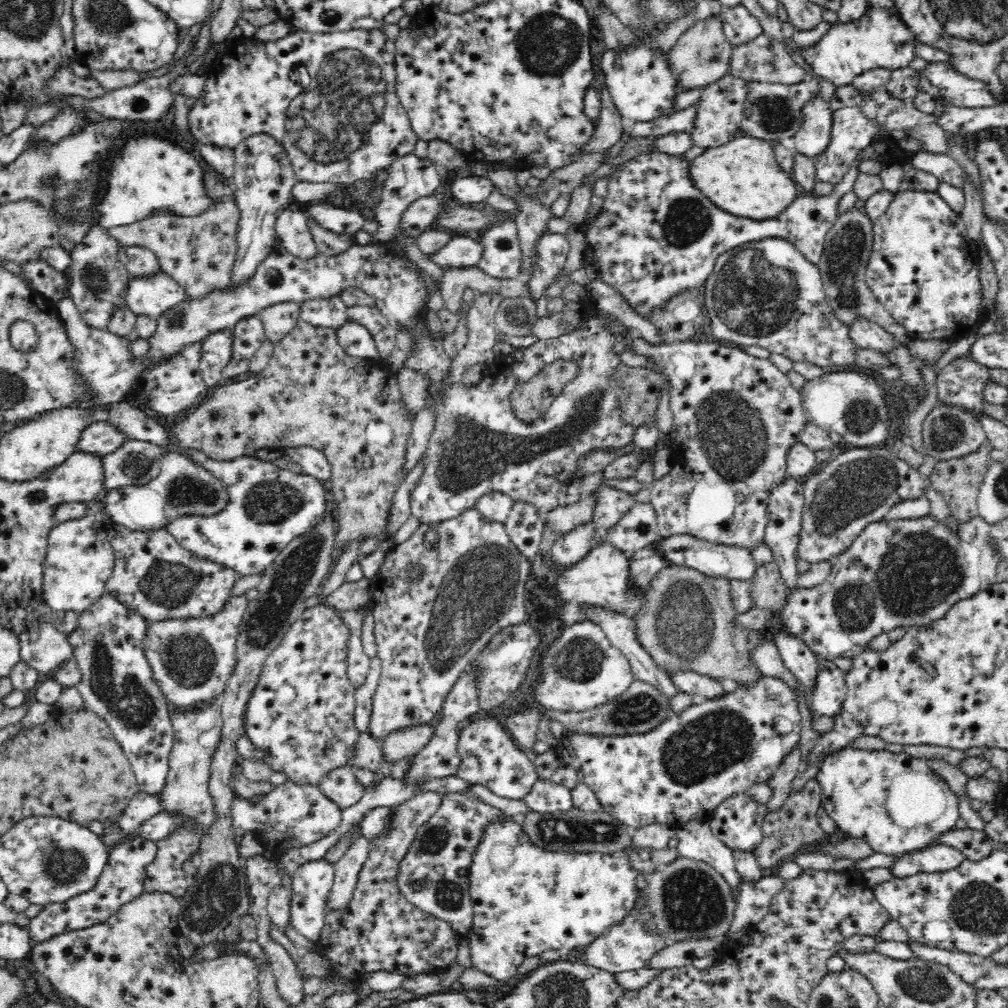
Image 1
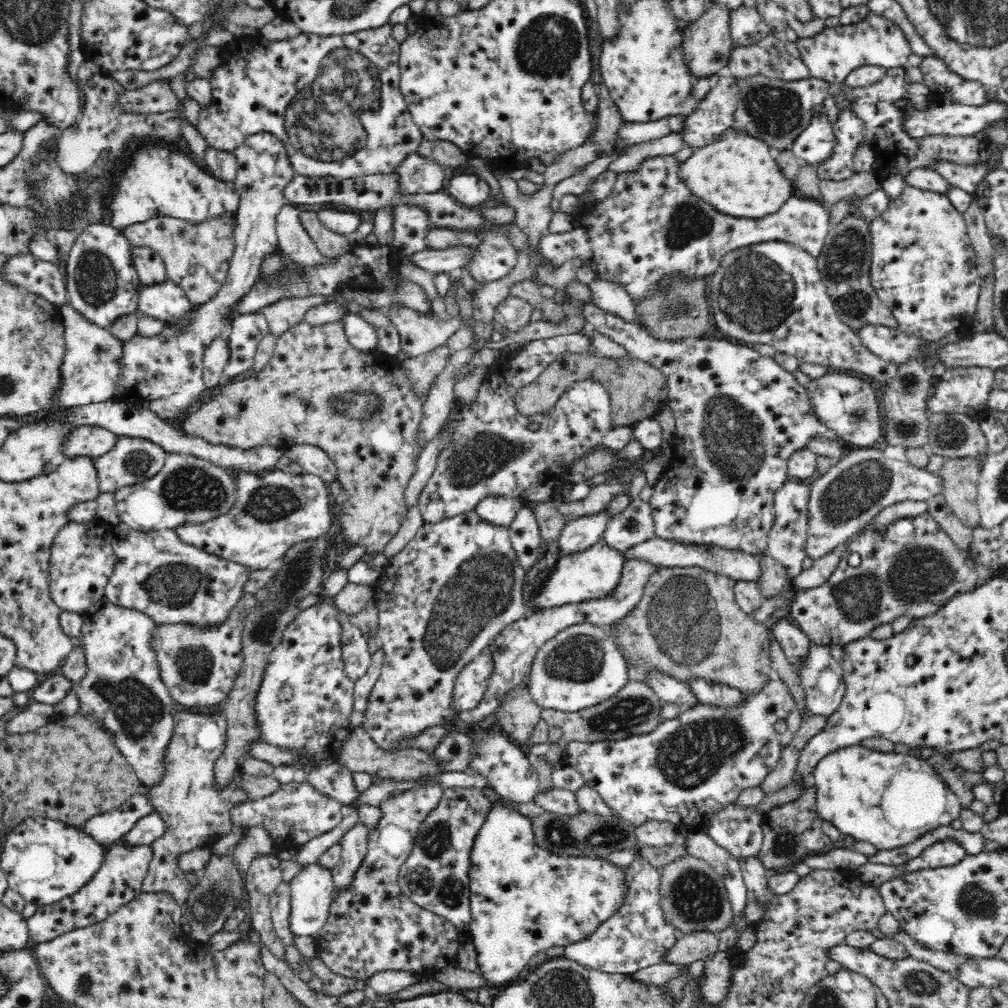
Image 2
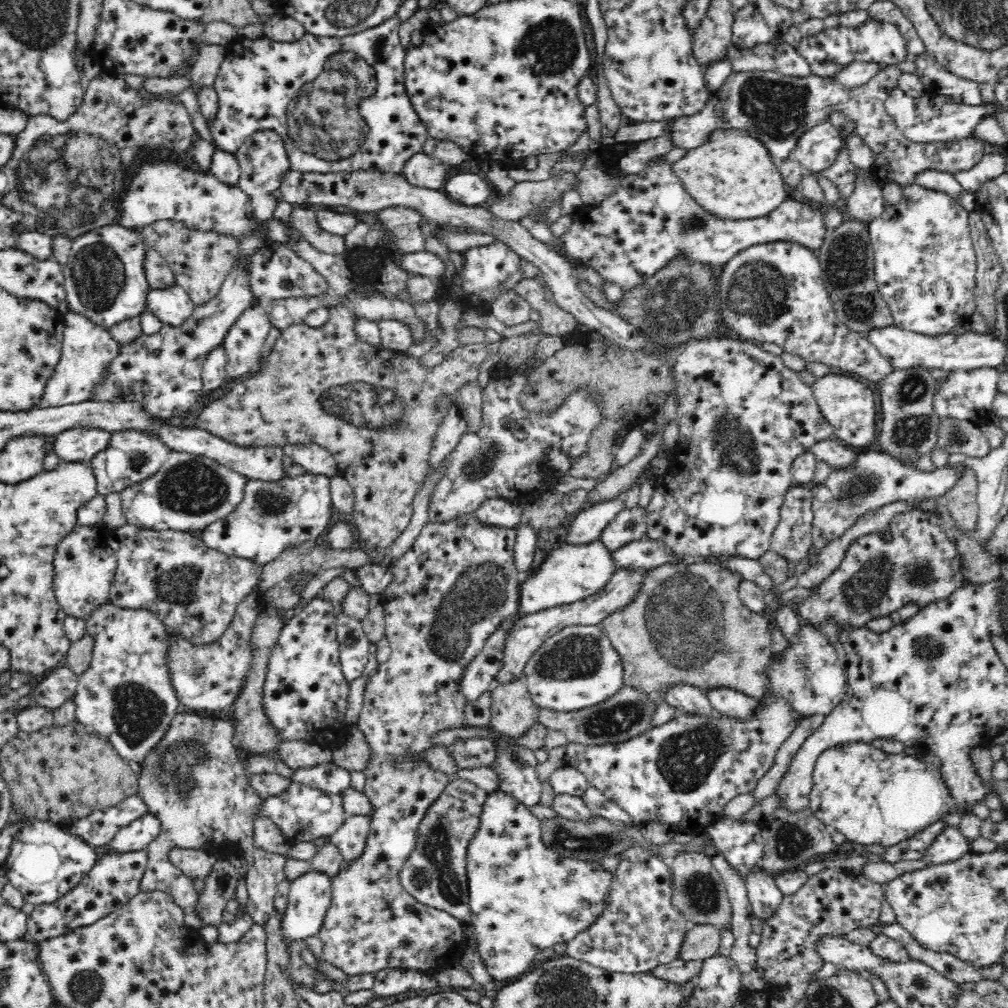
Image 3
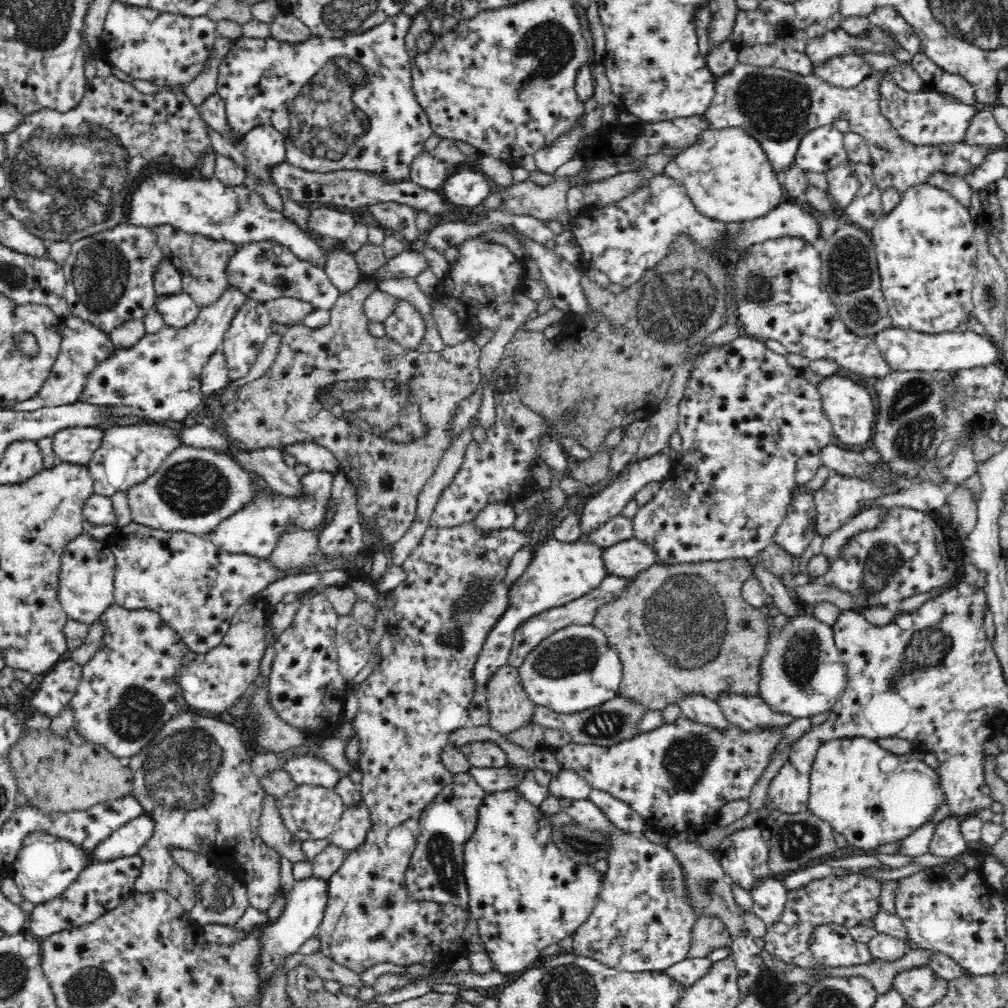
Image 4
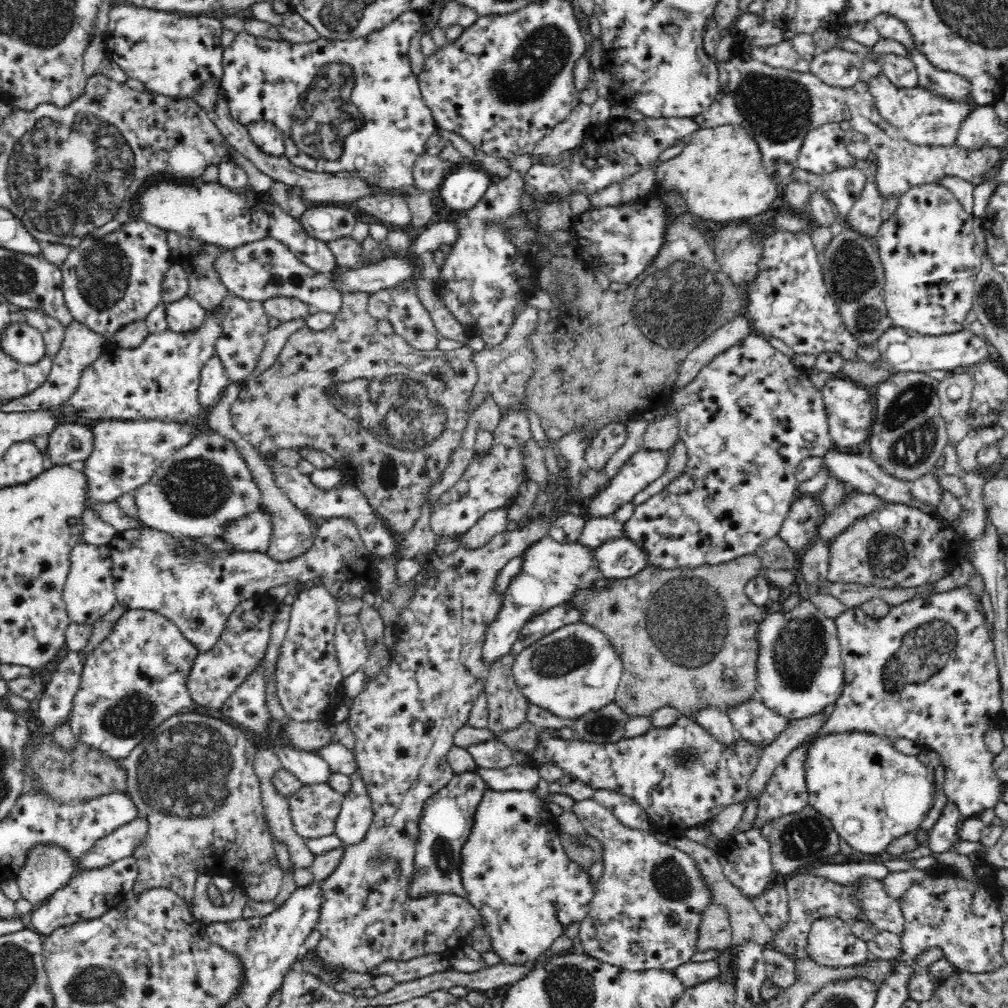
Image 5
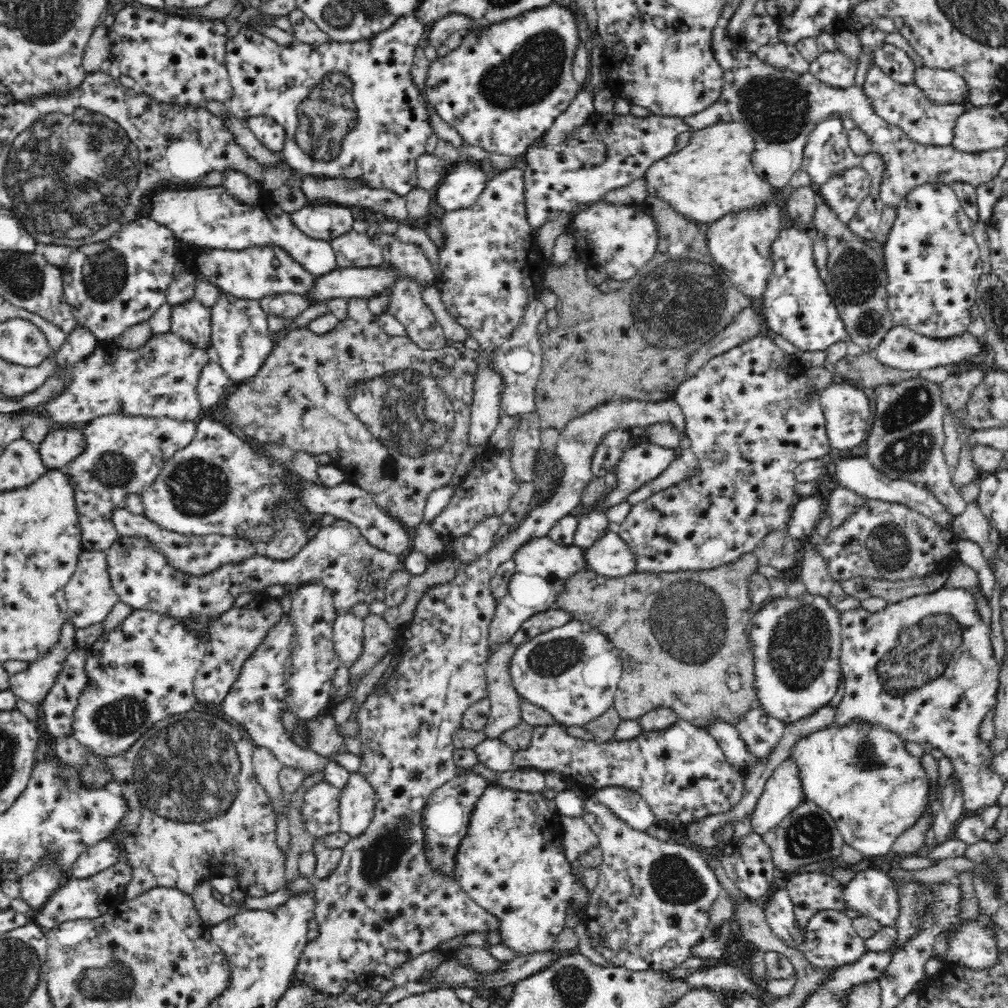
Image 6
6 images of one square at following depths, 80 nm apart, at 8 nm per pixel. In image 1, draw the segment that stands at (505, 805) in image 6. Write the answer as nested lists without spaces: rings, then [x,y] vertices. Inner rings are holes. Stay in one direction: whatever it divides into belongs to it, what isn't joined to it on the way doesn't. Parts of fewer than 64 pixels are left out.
[[[507,817],[488,825],[472,858],[467,876],[473,904],[473,924],[467,935],[471,967],[500,982],[515,976],[526,958],[549,950],[566,954],[592,944],[612,925],[620,924],[637,904],[639,872],[626,856],[621,853],[552,852],[540,848],[528,839],[516,818]]]

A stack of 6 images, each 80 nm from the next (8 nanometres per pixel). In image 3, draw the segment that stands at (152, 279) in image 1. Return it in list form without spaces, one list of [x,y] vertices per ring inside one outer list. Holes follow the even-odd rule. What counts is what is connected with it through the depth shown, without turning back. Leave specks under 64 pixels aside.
[[[178,285],[168,288],[152,288],[146,296],[146,311],[154,314],[163,323],[178,326],[192,316],[195,304],[188,293]]]

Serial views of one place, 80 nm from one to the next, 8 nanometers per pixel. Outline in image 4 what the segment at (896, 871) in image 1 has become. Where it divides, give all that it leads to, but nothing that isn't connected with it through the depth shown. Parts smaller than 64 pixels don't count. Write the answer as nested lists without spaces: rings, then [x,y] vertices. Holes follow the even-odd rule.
[[[955,815],[936,825],[929,846],[929,852],[932,855],[944,859],[958,858],[961,853],[969,850],[966,846],[967,842],[959,829],[960,819],[961,817]]]

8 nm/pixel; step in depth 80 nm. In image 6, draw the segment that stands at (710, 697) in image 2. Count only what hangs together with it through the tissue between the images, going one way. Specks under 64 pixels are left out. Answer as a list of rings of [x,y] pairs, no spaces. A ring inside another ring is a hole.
[[[753,703],[746,714],[742,714],[735,724],[740,739],[756,760],[766,758],[768,752],[776,748],[781,740],[786,723],[775,716],[770,716],[764,707]]]

